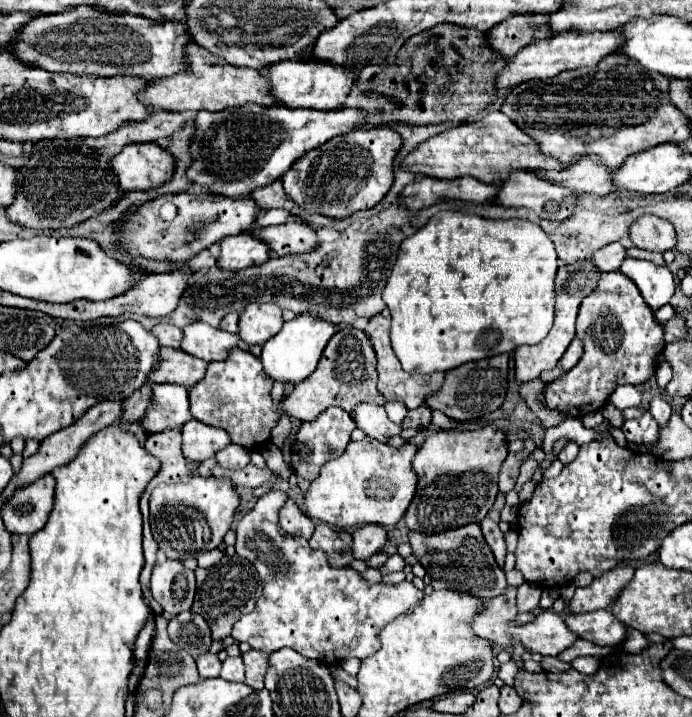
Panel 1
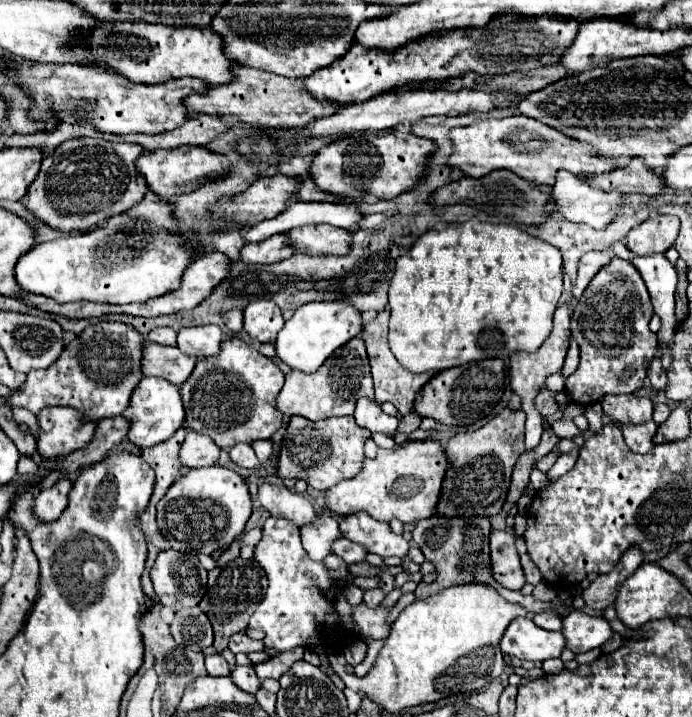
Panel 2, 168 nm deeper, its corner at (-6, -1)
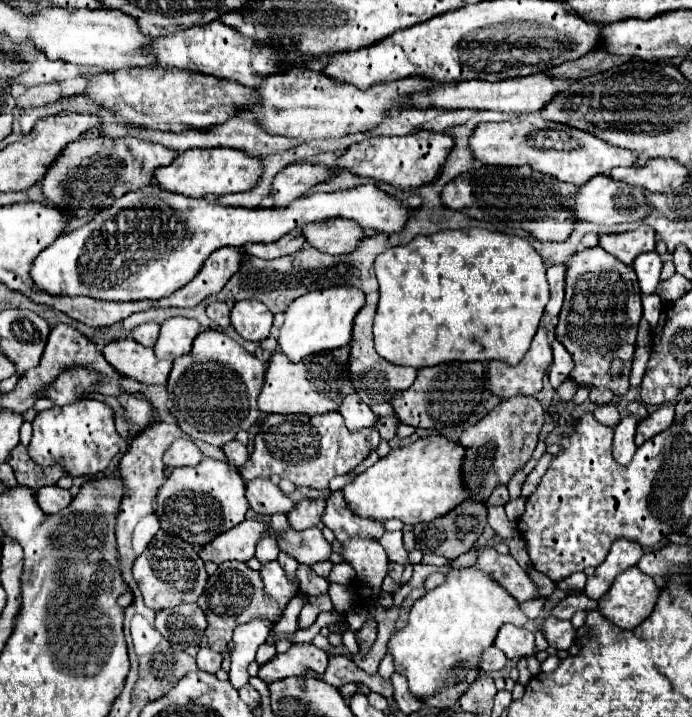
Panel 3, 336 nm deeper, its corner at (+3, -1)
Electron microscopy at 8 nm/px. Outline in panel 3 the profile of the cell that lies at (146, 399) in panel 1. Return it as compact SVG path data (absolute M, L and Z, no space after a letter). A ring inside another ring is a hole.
M17 446L13 448L13 454L9 456L11 460L7 460L11 464L11 468L15 470L15 476L17 476L17 482L31 488L33 492L37 492L37 488L41 486L49 486L49 484L55 484L61 476L65 476L65 468L63 466L39 466L35 464L29 454L27 454L27 448L25 446Z

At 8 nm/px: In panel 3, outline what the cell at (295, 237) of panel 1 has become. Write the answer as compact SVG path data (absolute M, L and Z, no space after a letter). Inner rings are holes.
M331 218L305 224L301 228L301 234L319 252L349 254L353 246L357 246L357 242L363 238L363 228L345 218Z

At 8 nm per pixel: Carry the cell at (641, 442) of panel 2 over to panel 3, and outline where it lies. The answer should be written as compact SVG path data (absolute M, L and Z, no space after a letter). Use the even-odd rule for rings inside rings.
M627 416L621 418L621 422L615 426L615 438L613 438L613 456L619 464L627 464L637 446L635 446L635 430L637 430L637 418L635 416Z

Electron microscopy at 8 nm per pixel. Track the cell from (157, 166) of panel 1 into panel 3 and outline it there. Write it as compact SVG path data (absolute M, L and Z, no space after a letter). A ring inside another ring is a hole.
M191 148L181 152L169 166L161 166L153 172L157 186L191 196L191 198L213 198L231 192L245 192L257 184L257 176L261 176L261 164L257 164L255 156L237 152L233 148Z

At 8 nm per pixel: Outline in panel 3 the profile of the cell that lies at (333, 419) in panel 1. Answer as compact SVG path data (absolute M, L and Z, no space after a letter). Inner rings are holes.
M337 412L321 416L267 416L261 422L261 432L255 438L255 450L239 472L245 480L269 478L277 474L291 480L295 486L327 490L331 478L351 472L377 446L377 428L361 428L351 432L345 428L343 416Z

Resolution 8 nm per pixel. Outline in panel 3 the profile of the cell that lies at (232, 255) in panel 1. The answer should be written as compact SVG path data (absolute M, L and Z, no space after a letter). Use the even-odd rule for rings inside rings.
M293 230L289 234L285 234L281 240L271 242L271 244L245 244L245 248L241 248L247 256L255 256L255 258L263 258L263 260L271 260L271 258L279 258L279 256L287 256L297 252L301 246L305 244L305 238L301 236L299 230Z

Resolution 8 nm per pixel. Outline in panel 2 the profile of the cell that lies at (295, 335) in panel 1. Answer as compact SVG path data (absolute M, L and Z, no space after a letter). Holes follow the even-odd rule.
M344 300L308 302L302 304L278 332L276 358L280 358L294 370L316 372L336 348L344 346L348 340L358 336L360 330L362 330L362 314L352 304L346 304Z

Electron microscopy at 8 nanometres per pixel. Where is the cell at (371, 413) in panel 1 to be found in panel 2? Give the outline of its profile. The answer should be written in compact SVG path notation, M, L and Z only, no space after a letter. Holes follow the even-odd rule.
M358 398L356 402L356 412L354 412L354 418L356 418L356 424L358 426L364 426L368 428L370 432L396 432L396 426L398 426L398 418L396 416L388 416L386 412L382 412L382 408L368 400L368 398Z

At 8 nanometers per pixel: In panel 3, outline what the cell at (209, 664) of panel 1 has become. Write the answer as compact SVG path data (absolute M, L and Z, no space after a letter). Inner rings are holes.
M201 648L197 654L197 668L215 674L221 668L221 654L213 652L211 648Z

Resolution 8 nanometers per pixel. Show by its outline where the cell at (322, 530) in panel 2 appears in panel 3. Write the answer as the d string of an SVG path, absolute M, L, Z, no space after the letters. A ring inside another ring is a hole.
M303 500L297 502L293 512L289 512L289 524L293 530L307 530L321 522L321 514L325 508L325 500Z

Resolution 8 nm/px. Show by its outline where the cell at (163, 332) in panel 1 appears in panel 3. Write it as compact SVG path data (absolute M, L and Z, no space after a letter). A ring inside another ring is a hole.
M141 324L135 328L135 332L131 332L133 340L137 340L143 346L155 346L157 338L159 338L159 324Z

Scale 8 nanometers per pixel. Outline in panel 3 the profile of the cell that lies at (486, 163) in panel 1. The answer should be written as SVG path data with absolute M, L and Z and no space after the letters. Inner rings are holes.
M521 114L505 122L483 122L469 136L469 150L481 164L531 166L535 172L553 176L561 182L583 184L589 176L609 174L615 166L633 166L637 156L631 150L615 148L589 132L541 120L537 114Z

